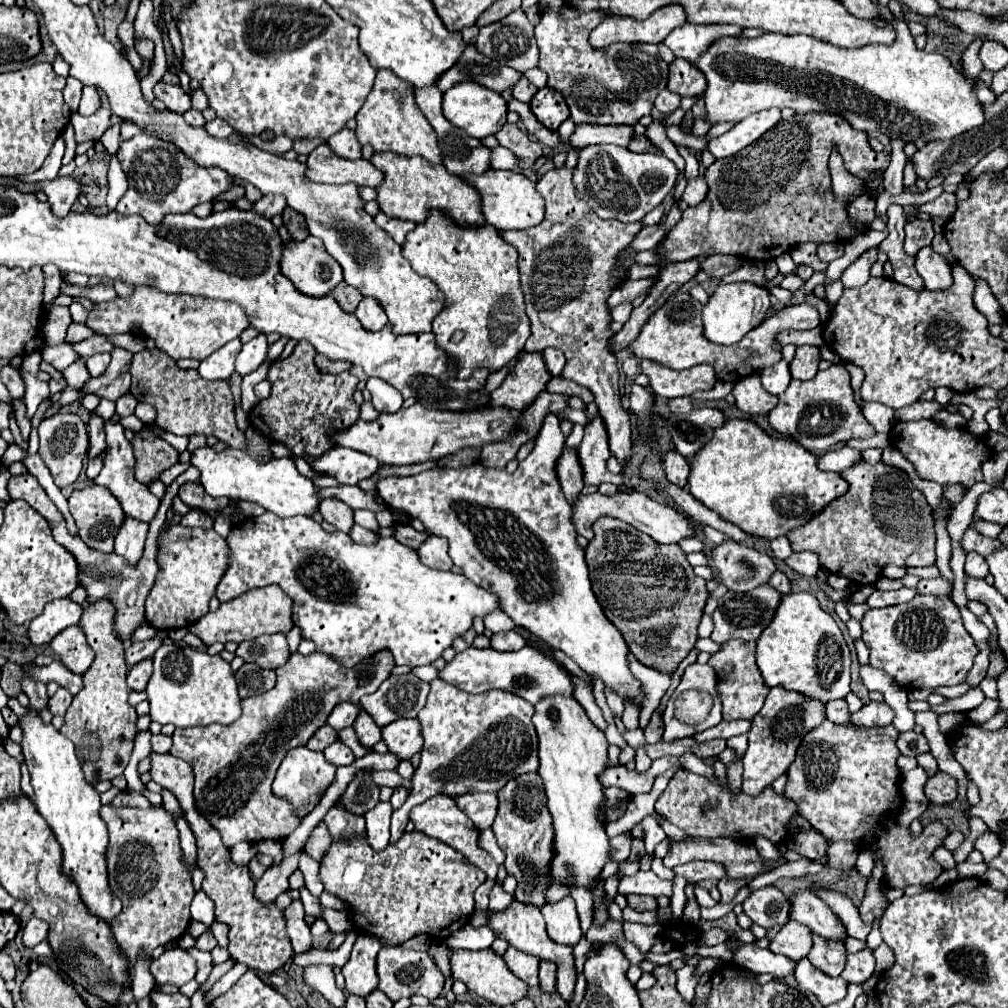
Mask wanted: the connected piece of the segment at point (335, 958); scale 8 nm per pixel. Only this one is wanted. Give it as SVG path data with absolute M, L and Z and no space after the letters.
M348 934L344 944L336 950L310 950L310 952L304 952L304 954L296 954L292 958L292 962L296 966L306 966L306 964L328 964L328 966L338 966L342 968L348 958L350 958L350 952L352 952L352 946L354 946L354 940L356 940L356 934Z

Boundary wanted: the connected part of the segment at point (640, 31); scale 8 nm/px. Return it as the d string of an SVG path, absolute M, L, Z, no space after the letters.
M678 4L656 10L650 18L638 22L634 18L604 18L590 34L594 50L602 50L614 42L650 42L660 44L674 28L686 22L686 14Z

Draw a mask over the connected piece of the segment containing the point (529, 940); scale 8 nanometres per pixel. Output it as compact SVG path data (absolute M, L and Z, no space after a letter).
M512 902L508 910L504 912L490 912L488 916L488 928L494 930L496 938L504 938L510 946L538 956L540 960L550 960L554 964L558 964L558 994L562 996L562 1000L570 1002L574 996L574 984L576 984L576 966L574 966L574 954L572 954L572 946L560 946L556 942L552 942L546 934L544 928L544 918L540 914L540 908L530 906L530 904L520 904L520 902Z

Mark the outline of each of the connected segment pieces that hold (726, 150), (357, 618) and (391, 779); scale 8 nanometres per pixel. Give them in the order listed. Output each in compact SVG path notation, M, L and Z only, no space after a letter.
M770 108L770 110L756 112L756 114L748 116L748 118L744 118L742 122L738 122L724 136L718 136L714 142L710 142L710 148L708 150L716 158L732 156L732 154L740 152L742 148L746 148L746 144L752 144L754 140L758 140L778 120L780 120L780 110L778 108Z
M264 512L256 518L246 518L232 526L226 536L230 548L230 564L218 584L216 598L220 602L232 600L248 588L262 588L278 584L292 598L292 620L300 628L304 640L316 644L316 652L322 652L346 668L354 668L358 662L388 648L394 656L394 666L422 666L432 664L452 644L456 636L472 626L472 618L484 618L488 612L500 608L496 596L476 586L462 574L430 570L418 560L416 550L396 542L394 538L382 538L374 544L354 544L344 532L324 532L318 522L308 516L280 518Z
M384 770L384 772L372 772L372 778L376 784L380 786L390 786L390 788L398 788L398 786L404 786L406 790L410 790L410 784L412 780L406 780L402 778L396 770Z

